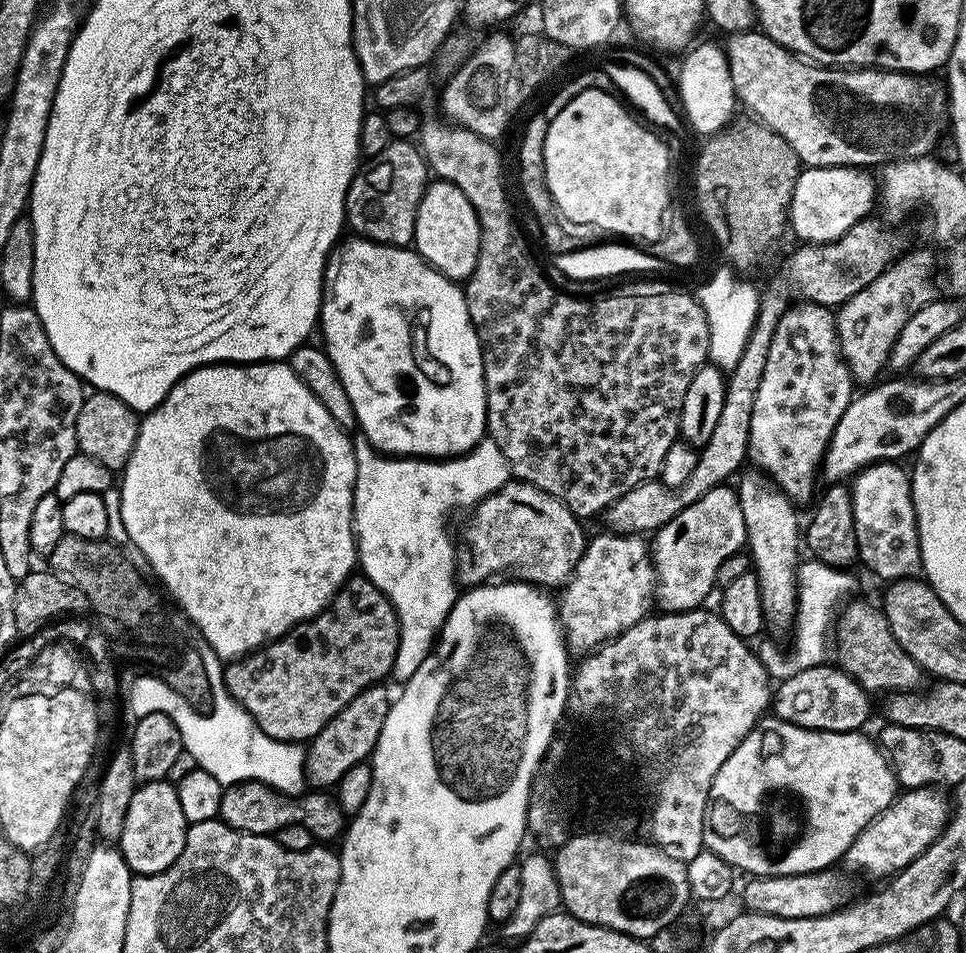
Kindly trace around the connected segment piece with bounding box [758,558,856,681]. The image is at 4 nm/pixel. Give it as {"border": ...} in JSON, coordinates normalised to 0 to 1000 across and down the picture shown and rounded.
{"border":[[[844,586],[833,587],[827,593],[824,601],[824,644],[822,647],[824,668],[820,672],[820,685],[815,688],[810,681],[802,680],[799,676],[791,676],[785,680],[786,690],[796,710],[810,715],[815,709],[821,709],[823,705],[829,705],[839,699],[847,699],[858,692],[859,664],[862,662],[867,639],[883,624],[881,621],[886,617],[886,609],[881,604],[882,602],[881,599],[864,596]]]}

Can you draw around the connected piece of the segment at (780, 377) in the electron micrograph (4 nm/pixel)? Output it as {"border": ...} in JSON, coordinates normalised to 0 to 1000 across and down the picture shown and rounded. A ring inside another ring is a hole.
{"border":[[[835,317],[821,319],[801,346],[799,373],[793,376],[789,405],[781,418],[784,434],[799,432],[799,475],[789,488],[790,494],[817,525],[842,524],[841,511],[857,462],[883,414],[882,390],[870,371],[862,324]]]}

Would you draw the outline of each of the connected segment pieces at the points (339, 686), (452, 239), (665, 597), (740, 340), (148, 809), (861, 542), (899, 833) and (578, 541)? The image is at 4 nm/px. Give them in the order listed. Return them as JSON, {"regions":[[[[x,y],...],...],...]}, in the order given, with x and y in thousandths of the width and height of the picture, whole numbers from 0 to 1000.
{"regions":[[[[375,602],[365,603],[349,621],[343,634],[324,651],[307,655],[288,672],[274,675],[256,688],[241,693],[233,700],[232,719],[236,726],[258,747],[265,760],[280,774],[299,779],[318,779],[326,774],[367,730],[385,718],[391,718],[405,706],[412,686],[414,658],[408,636]]],[[[454,187],[448,188],[433,212],[433,225],[429,237],[429,260],[447,280],[453,282],[469,296],[484,293],[495,275],[497,261],[497,238],[487,216],[487,208],[466,191]]],[[[746,510],[735,514],[723,527],[706,534],[689,552],[679,555],[673,567],[675,591],[679,597],[678,633],[683,634],[682,641],[713,642],[730,633],[729,629],[742,616],[740,602],[752,586],[765,580],[773,572],[772,548],[768,548],[768,531],[763,513],[758,510]]],[[[747,277],[739,290],[720,306],[720,312],[732,332],[732,340],[735,342],[734,381],[751,390],[758,389],[764,382],[778,349],[784,325],[787,323],[786,303],[782,303],[770,294],[773,293],[766,291],[757,278]]],[[[173,817],[146,822],[135,838],[122,882],[123,892],[133,906],[133,912],[141,919],[158,919],[180,909],[184,896],[188,896],[193,888],[195,867],[193,854],[188,854],[188,845],[184,843],[181,822]]],[[[928,485],[900,487],[886,496],[880,508],[889,591],[894,591],[915,611],[951,605],[957,594],[944,526],[944,505],[941,496],[932,490]]],[[[945,827],[929,834],[919,849],[906,856],[884,879],[872,903],[882,915],[891,915],[894,919],[922,920],[933,915],[946,900],[950,900],[975,875],[981,866],[983,839],[976,830],[968,827]]],[[[527,503],[525,508],[488,534],[486,541],[489,542],[480,554],[480,575],[478,571],[474,579],[474,609],[480,615],[503,613],[519,602],[529,602],[563,619],[579,618],[588,612],[605,580],[607,561],[598,542],[581,525],[541,504]]]]}

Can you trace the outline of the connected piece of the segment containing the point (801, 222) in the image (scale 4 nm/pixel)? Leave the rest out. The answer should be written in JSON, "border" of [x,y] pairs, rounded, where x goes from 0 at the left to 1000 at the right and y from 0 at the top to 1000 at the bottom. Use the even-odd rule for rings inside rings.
{"border":[[[871,174],[869,176],[837,176],[833,175],[824,188],[824,198],[820,205],[818,219],[818,243],[828,251],[828,254],[837,256],[857,256],[860,252],[872,250],[880,237],[900,226],[903,217],[909,214],[909,193],[902,185],[902,179],[890,174]]]}

